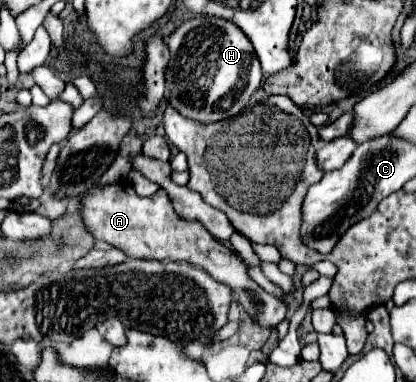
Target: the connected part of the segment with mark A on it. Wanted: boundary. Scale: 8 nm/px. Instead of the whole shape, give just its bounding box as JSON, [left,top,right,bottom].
[82,184,286,328]

